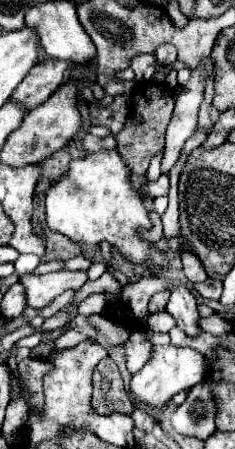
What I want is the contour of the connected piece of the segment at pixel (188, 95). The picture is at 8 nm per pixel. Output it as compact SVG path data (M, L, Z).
M210 56L203 60L203 66L205 68L193 72L191 80L183 86L183 94L179 94L171 122L165 130L165 154L163 154L163 164L161 164L163 174L167 174L175 166L185 140L195 132L197 110L203 96L205 76L207 74L213 76L213 62Z

